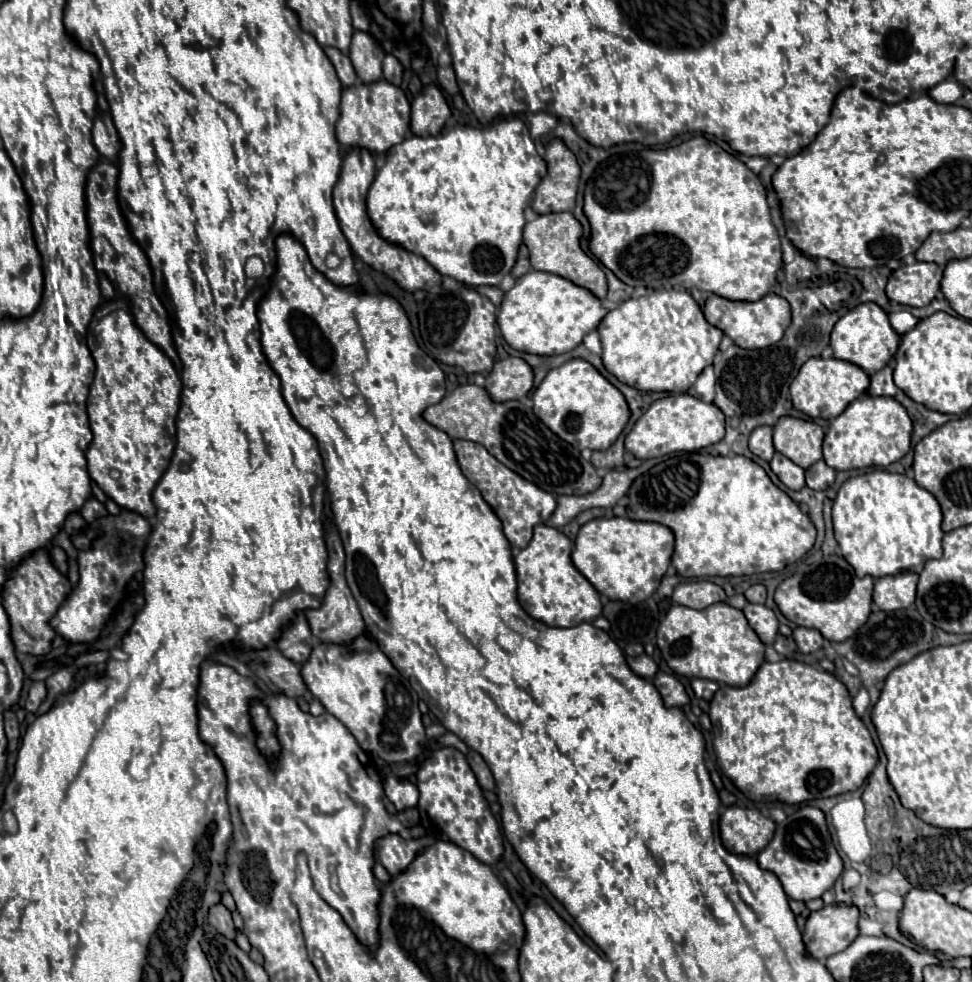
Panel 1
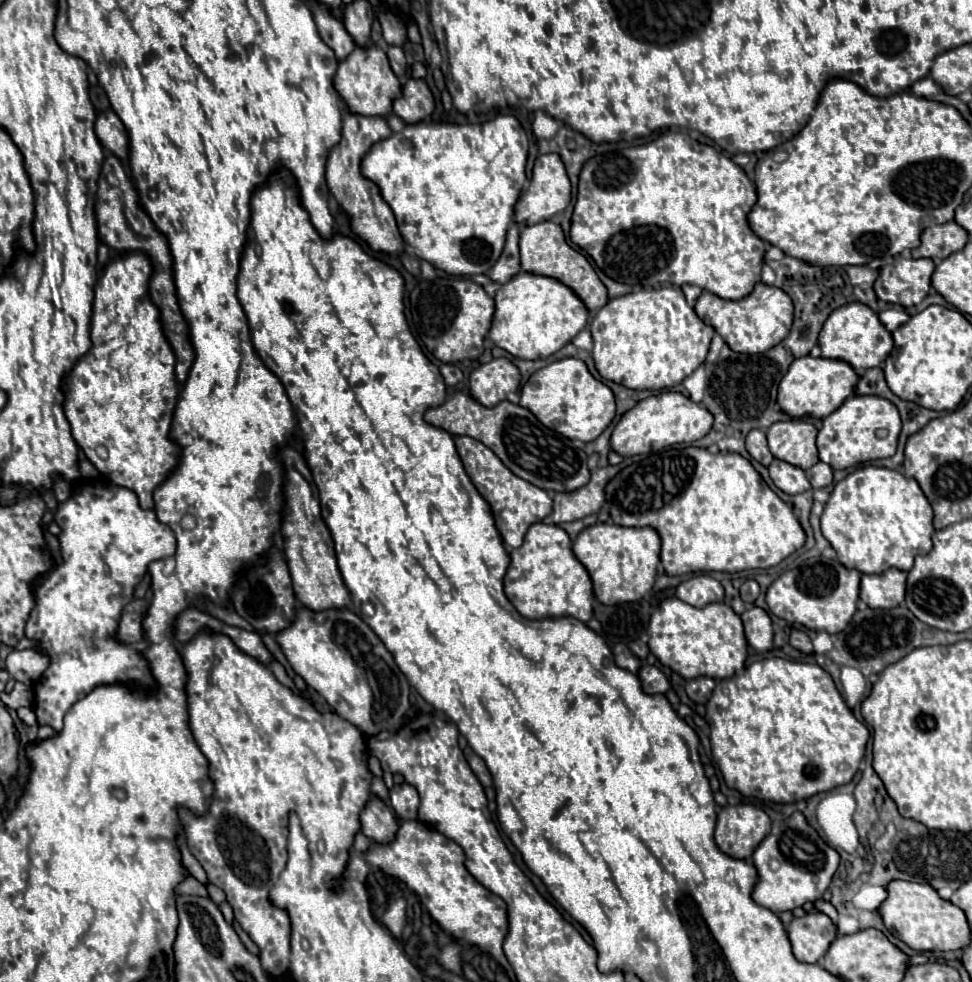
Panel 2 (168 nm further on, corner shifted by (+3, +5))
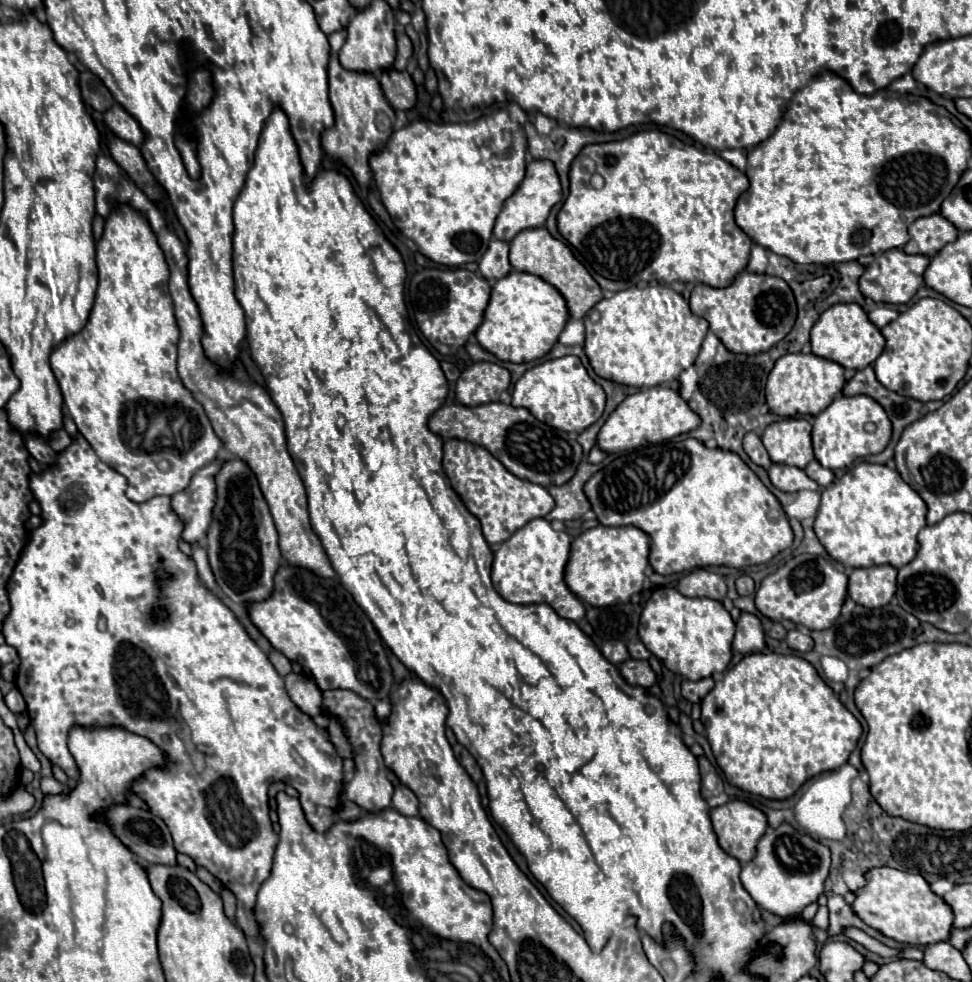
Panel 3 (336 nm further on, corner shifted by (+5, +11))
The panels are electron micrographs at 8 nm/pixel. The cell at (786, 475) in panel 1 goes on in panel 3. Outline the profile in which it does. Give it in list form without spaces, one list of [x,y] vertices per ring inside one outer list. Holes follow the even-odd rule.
[[[774,463],[770,469],[768,469],[768,475],[770,475],[770,481],[776,489],[784,491],[784,493],[796,493],[796,491],[802,491],[802,489],[810,489],[810,491],[816,491],[818,489],[818,483],[812,481],[802,469],[798,467],[788,467],[788,465],[778,465]]]

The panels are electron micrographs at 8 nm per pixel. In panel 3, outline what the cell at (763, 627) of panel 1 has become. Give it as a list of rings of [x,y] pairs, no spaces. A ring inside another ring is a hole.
[[[742,613],[736,623],[736,635],[732,641],[732,649],[738,653],[756,653],[764,651],[764,631],[760,627],[760,621],[756,615]]]

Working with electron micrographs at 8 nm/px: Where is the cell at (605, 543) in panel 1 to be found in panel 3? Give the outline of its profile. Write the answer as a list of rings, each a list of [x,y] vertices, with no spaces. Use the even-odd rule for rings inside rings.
[[[604,527],[584,531],[572,541],[570,559],[566,563],[566,585],[584,603],[592,607],[610,607],[626,603],[634,593],[642,591],[644,569],[648,567],[650,539],[636,527]]]

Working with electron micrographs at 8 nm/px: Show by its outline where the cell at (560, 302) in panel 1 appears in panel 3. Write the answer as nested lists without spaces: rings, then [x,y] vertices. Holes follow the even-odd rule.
[[[512,271],[494,283],[476,339],[484,351],[490,351],[500,361],[526,363],[544,357],[554,347],[566,321],[566,301],[550,283],[530,273]]]

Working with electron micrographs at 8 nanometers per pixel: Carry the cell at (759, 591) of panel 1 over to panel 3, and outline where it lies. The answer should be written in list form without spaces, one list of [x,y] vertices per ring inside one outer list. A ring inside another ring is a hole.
[[[742,575],[736,579],[736,589],[740,595],[752,595],[754,593],[754,581],[748,575]]]

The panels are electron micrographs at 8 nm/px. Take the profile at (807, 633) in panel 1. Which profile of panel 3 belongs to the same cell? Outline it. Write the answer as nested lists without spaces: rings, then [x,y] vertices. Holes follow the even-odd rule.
[[[794,629],[794,631],[788,631],[788,635],[786,635],[786,645],[788,645],[790,649],[796,649],[796,651],[806,653],[806,651],[812,651],[814,641],[812,641],[812,637],[810,637],[806,631]]]

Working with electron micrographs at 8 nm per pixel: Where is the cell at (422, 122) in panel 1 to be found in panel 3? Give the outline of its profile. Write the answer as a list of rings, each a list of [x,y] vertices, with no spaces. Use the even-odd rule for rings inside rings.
[[[388,69],[380,73],[380,85],[382,91],[388,99],[388,103],[394,109],[412,109],[416,103],[416,89],[414,89],[414,81],[410,77],[408,71],[396,71],[396,69]]]

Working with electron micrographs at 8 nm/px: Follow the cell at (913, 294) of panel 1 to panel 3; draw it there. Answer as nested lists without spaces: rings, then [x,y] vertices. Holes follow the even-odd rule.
[[[890,249],[884,253],[876,253],[874,261],[870,265],[866,265],[862,277],[858,279],[860,293],[864,297],[870,297],[876,303],[892,303],[892,305],[908,303],[914,297],[914,293],[918,291],[918,287],[922,285],[922,275],[924,275],[928,263],[930,263],[928,257],[906,255],[902,249]]]

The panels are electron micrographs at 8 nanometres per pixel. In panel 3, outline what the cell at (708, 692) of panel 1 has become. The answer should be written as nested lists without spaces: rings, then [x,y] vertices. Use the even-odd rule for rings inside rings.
[[[706,677],[706,679],[698,679],[698,681],[688,681],[684,679],[682,681],[682,695],[692,701],[692,703],[700,703],[704,699],[704,695],[712,689],[714,685],[714,679],[712,677]]]

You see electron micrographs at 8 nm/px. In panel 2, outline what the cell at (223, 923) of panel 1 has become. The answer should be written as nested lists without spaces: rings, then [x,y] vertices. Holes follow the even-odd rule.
[[[188,877],[188,879],[184,879],[180,885],[178,885],[178,891],[182,893],[182,895],[198,895],[198,897],[208,897],[208,891],[206,891],[206,887],[200,883],[200,881],[196,881],[194,877]]]

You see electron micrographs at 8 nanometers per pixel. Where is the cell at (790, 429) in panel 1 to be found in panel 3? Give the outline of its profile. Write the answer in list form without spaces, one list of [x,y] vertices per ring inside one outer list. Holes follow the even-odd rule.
[[[782,419],[764,429],[762,443],[772,463],[804,469],[812,459],[812,425],[806,419]]]

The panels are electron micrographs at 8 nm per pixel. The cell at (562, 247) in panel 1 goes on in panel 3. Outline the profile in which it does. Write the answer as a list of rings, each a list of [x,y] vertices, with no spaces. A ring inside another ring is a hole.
[[[546,227],[538,229],[526,229],[520,231],[512,241],[510,241],[510,265],[514,271],[524,271],[542,277],[548,281],[552,287],[560,291],[560,295],[566,301],[568,315],[570,319],[582,319],[596,301],[604,297],[600,285],[590,277],[590,273],[574,259],[572,251],[558,239],[554,239]]]

